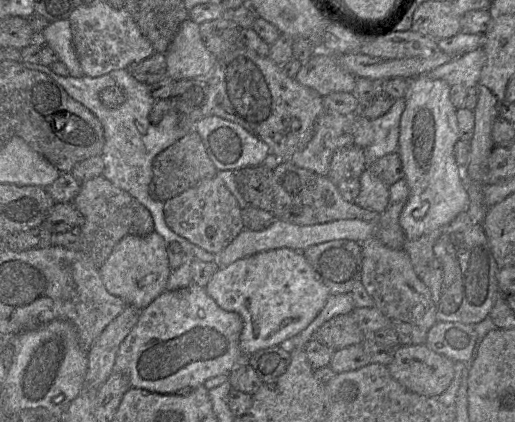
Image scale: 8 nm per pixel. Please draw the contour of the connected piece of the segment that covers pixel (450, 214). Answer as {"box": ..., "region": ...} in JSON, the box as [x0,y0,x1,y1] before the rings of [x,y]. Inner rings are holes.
{"box":[398,76,469,239],"region":[[[428,76],[408,79],[405,109],[400,119],[398,153],[409,195],[400,215],[406,239],[417,239],[453,221],[467,210],[469,195],[464,170],[457,164],[454,148],[459,137],[457,109],[451,102],[451,86]]]}

